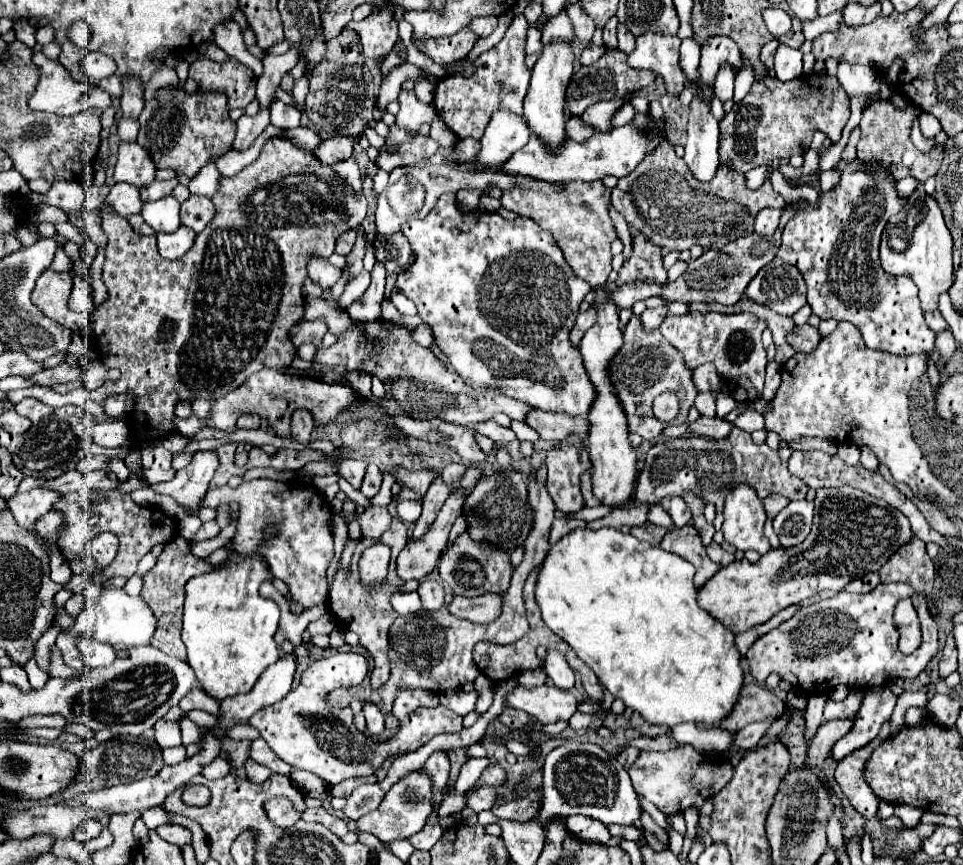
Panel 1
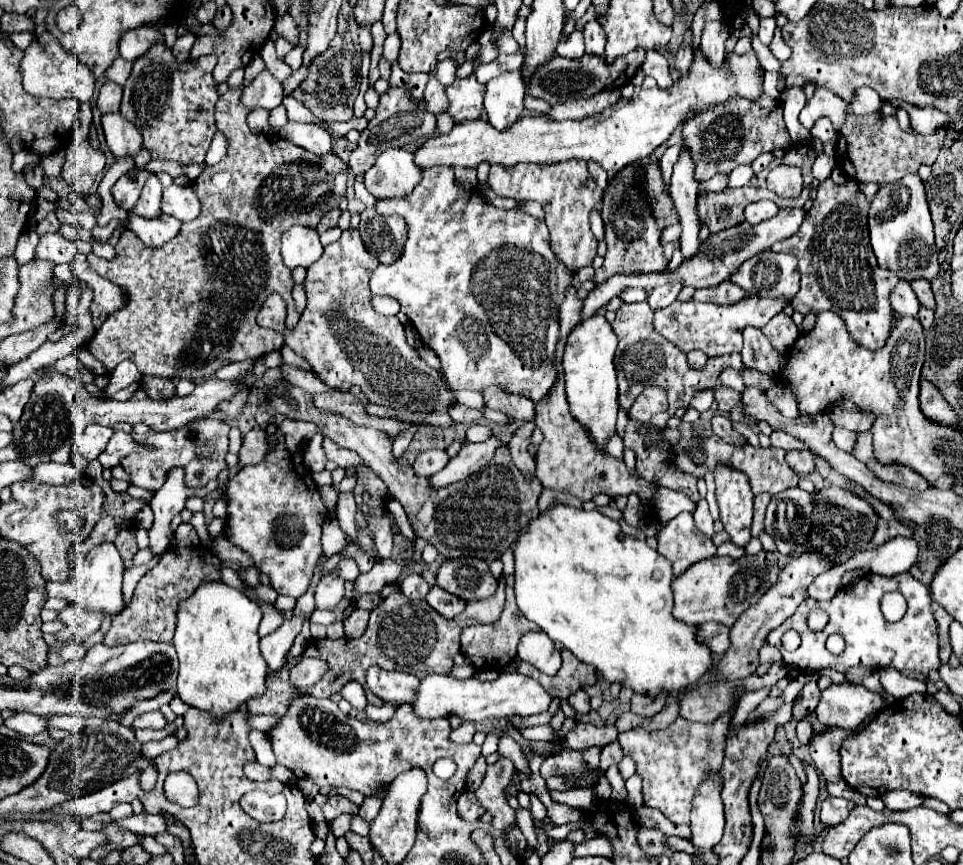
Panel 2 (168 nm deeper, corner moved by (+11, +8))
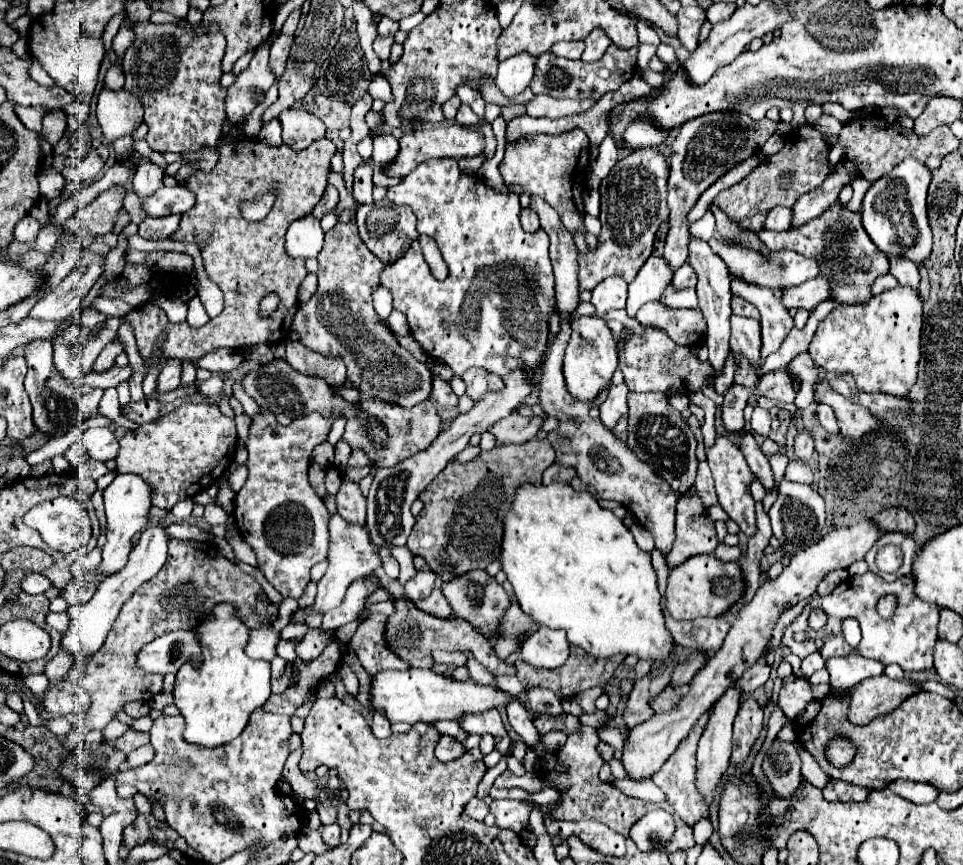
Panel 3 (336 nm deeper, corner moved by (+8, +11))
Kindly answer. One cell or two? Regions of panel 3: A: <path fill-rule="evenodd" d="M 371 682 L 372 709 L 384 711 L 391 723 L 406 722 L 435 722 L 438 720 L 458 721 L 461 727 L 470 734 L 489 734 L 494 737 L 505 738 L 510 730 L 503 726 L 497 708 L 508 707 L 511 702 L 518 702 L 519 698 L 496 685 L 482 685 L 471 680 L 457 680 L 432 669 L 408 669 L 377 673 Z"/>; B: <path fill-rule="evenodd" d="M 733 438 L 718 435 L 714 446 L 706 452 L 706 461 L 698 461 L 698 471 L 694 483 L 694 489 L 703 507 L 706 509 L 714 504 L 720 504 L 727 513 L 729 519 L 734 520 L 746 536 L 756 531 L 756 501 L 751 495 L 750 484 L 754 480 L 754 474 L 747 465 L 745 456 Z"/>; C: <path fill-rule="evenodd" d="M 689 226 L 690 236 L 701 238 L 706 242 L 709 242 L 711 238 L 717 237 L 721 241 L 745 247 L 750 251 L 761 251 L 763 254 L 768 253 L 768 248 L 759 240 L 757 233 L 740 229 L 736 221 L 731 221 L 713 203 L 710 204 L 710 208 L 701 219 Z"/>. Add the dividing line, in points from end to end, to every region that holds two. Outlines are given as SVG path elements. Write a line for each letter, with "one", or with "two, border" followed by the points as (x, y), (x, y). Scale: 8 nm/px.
A: two, border (496, 709), (492, 707), (480, 713), (469, 713), (458, 721)
B: two, border (706, 460), (712, 475), (718, 503)
C: two, border (709, 208), (715, 218), (715, 236)

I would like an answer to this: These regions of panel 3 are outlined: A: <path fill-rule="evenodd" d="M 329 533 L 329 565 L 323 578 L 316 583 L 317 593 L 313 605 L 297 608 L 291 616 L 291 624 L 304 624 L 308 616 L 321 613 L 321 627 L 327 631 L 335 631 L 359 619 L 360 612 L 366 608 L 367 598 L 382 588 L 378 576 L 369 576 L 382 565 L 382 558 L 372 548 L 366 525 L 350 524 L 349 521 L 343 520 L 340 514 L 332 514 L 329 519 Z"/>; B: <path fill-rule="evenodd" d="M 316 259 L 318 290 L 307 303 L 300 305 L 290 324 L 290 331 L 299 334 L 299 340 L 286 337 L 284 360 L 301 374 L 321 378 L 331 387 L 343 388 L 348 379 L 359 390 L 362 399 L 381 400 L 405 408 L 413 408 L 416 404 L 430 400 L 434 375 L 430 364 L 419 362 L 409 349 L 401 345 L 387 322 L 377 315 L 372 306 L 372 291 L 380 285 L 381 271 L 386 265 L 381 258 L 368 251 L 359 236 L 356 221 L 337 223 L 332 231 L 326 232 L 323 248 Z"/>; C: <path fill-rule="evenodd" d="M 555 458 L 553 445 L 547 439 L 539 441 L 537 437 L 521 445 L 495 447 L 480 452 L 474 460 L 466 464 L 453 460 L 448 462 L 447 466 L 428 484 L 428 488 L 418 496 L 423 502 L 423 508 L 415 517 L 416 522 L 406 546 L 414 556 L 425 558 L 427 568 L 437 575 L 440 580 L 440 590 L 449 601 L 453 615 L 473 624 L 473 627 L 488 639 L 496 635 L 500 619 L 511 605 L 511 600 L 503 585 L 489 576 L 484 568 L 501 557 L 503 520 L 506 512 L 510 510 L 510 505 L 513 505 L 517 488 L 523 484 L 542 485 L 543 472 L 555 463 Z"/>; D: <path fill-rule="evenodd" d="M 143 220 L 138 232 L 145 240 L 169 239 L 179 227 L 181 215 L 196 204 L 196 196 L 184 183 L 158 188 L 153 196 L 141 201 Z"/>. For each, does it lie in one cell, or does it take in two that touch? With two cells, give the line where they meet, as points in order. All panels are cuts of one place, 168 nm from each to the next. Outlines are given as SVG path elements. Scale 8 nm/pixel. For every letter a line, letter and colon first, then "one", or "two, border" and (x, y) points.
A: two, border (368, 575), (355, 579), (346, 589), (341, 602), (322, 615)
B: two, border (297, 340), (310, 350), (327, 356), (336, 356), (345, 366), (346, 378)
C: two, border (484, 569), (474, 568), (440, 582)
D: two, border (143, 214), (158, 217), (169, 214), (180, 215)

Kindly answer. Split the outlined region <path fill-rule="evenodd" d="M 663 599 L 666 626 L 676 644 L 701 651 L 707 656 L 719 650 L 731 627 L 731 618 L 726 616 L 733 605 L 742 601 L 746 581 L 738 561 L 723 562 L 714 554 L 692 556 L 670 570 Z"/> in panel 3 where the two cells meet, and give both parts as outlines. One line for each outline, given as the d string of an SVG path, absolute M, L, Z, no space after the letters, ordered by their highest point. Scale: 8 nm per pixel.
M714 554L692 556L670 570L663 605L675 620L699 617L724 617L733 605L742 601L746 581L738 561L723 562Z
M664 609L664 616L666 626L676 644L697 652L704 652L707 656L719 650L731 627L731 618L727 616L675 620L666 609Z

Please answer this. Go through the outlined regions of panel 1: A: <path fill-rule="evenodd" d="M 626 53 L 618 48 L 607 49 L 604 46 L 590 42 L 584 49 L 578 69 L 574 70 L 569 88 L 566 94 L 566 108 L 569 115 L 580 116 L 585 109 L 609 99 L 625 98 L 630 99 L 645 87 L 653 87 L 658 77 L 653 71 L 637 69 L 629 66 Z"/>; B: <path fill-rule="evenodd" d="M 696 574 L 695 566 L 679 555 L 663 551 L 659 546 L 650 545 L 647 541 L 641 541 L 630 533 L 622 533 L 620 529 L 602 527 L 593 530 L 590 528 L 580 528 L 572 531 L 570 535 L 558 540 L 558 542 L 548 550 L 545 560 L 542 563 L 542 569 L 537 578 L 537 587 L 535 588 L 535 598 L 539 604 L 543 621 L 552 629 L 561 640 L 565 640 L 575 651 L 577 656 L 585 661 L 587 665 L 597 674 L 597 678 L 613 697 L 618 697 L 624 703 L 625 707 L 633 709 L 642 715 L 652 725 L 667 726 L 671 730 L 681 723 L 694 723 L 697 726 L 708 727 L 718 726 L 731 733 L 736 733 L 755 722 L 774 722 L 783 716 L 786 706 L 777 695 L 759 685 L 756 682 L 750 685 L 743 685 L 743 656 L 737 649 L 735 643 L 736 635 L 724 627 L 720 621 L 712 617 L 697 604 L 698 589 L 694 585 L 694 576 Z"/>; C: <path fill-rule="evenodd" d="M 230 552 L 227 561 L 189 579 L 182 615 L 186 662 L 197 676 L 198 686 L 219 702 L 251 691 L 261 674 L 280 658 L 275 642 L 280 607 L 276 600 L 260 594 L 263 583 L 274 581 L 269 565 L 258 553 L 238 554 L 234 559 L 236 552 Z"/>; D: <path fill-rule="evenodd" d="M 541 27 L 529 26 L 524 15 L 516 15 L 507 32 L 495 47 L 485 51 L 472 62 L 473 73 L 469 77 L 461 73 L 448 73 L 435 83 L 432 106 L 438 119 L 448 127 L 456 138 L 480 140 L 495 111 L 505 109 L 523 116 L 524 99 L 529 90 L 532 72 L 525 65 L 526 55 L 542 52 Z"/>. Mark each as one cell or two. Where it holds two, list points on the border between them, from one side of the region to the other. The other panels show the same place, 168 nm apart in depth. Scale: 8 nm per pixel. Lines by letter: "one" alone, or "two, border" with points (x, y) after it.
A: two, border (607, 49), (592, 63), (579, 65)
B: two, border (744, 686), (740, 690), (734, 708), (719, 726)
C: one
D: two, border (530, 26), (525, 32), (526, 54)

